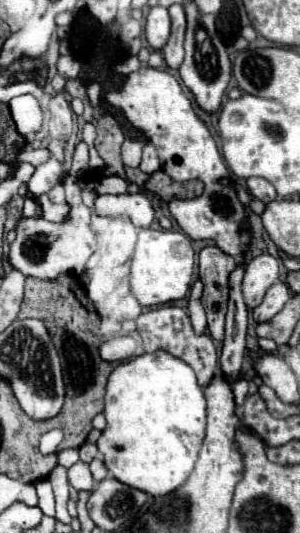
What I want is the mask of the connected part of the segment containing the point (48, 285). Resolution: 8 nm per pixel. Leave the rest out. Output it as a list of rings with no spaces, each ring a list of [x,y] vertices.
[[[60,275],[56,281],[40,281],[30,277],[26,281],[26,293],[24,293],[22,309],[18,315],[20,319],[38,317],[40,321],[48,325],[48,331],[52,333],[52,341],[62,359],[62,367],[68,369],[68,393],[66,393],[66,403],[64,403],[64,409],[60,411],[60,417],[38,423],[38,437],[54,427],[60,427],[66,433],[66,439],[62,441],[60,449],[80,447],[84,443],[84,439],[88,437],[92,429],[92,417],[104,409],[106,381],[116,367],[116,363],[106,363],[100,359],[98,355],[100,339],[78,327],[76,317],[78,317],[78,311],[82,309],[82,303],[76,299],[74,289],[78,289],[78,281],[72,275]]]

